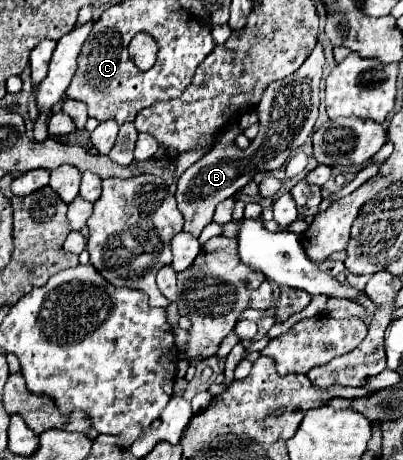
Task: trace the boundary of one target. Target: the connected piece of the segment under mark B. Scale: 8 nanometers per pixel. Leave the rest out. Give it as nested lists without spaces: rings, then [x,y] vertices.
[[[316,42],[312,54],[294,74],[266,88],[266,94],[256,106],[260,132],[246,150],[240,150],[232,142],[222,144],[220,138],[204,158],[200,158],[180,176],[176,200],[178,210],[184,216],[184,230],[192,232],[194,236],[200,236],[202,228],[212,222],[212,214],[218,202],[230,198],[258,172],[272,172],[284,166],[284,162],[294,154],[294,150],[306,142],[306,138],[314,132],[314,124],[318,118],[318,102],[320,102],[318,84],[322,76],[322,64],[324,64],[324,48],[322,42]]]

